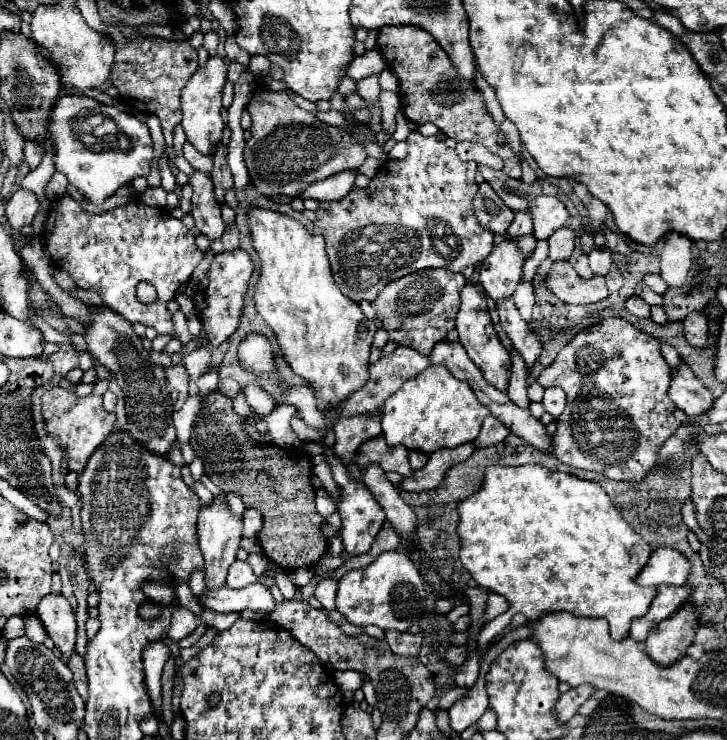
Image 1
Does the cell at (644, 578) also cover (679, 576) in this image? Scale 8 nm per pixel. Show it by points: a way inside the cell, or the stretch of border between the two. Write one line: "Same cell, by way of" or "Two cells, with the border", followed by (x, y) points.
Same cell, by way of (664, 576)

